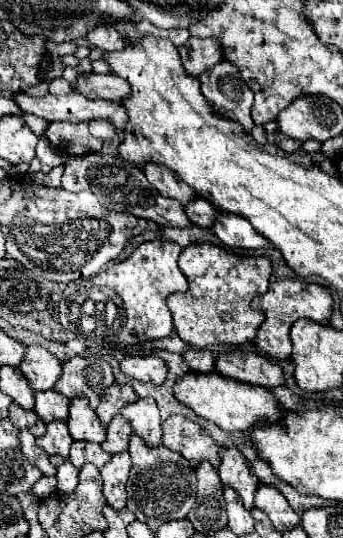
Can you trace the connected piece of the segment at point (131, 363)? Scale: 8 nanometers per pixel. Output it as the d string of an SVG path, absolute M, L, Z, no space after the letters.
M129 356L121 360L121 370L123 374L141 380L141 382L153 382L153 384L163 384L167 378L167 366L161 358L157 356Z

